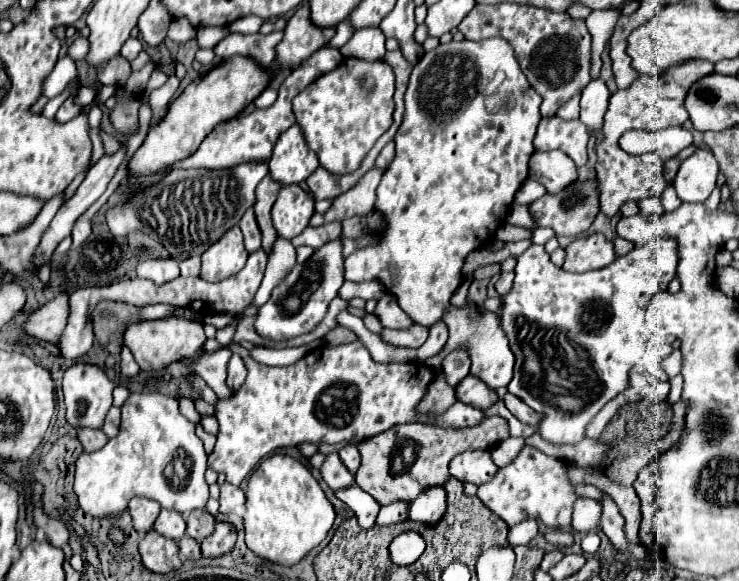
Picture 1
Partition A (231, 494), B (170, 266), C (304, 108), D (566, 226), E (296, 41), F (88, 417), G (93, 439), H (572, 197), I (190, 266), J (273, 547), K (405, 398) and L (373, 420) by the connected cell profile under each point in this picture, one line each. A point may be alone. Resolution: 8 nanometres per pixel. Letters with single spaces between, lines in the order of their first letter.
A
B
C
D H
E
F
G
I
J
K L

